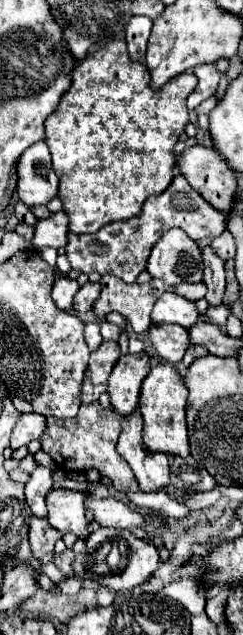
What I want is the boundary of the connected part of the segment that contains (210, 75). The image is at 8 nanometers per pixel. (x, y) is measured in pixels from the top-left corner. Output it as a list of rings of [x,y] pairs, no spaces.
[[[215,65],[195,67],[193,73],[197,75],[199,85],[197,85],[197,89],[195,89],[195,91],[189,95],[189,99],[187,99],[187,107],[189,107],[191,111],[193,111],[201,101],[205,101],[205,99],[209,99],[209,97],[215,95],[215,89],[217,89],[219,79],[221,79],[221,73],[217,71]]]

